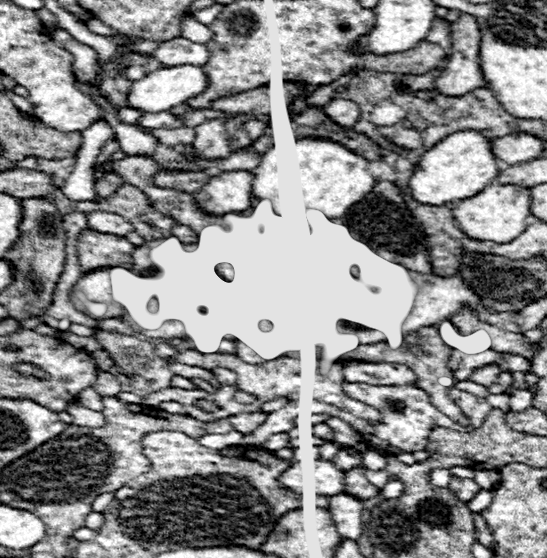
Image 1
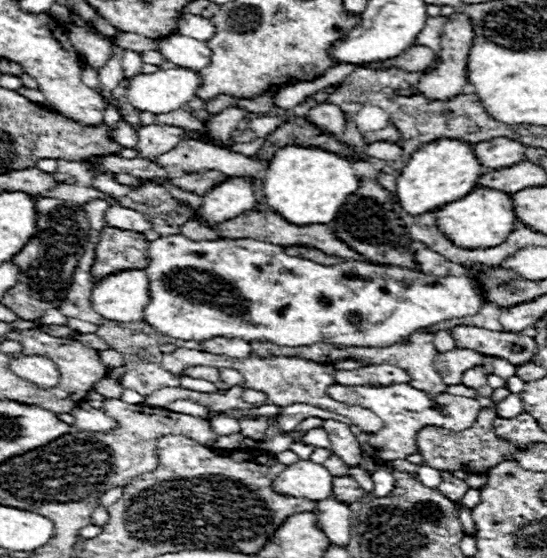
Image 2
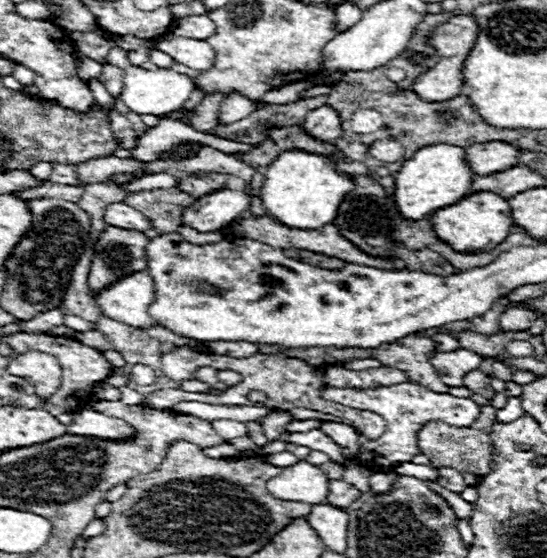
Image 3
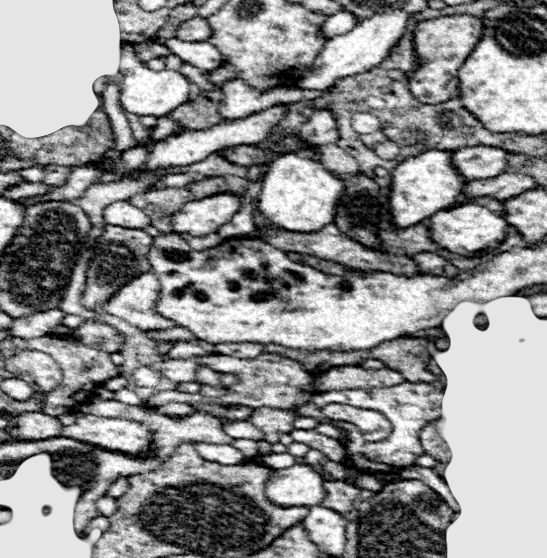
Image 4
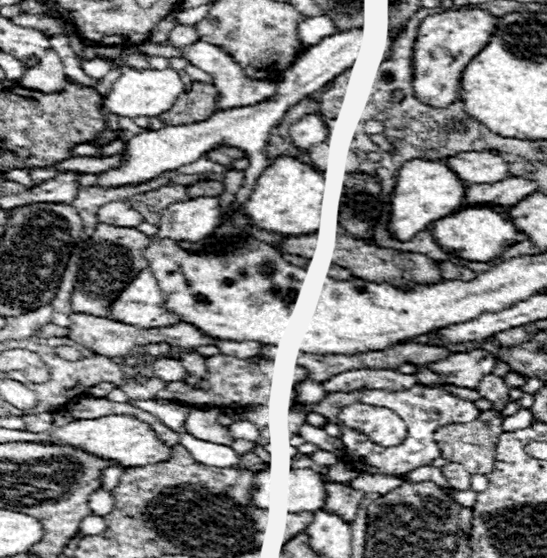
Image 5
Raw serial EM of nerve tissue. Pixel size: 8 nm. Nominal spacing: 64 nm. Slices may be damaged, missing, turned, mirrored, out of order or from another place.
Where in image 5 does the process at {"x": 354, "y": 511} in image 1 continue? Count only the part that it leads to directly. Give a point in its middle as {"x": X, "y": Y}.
{"x": 331, "y": 535}

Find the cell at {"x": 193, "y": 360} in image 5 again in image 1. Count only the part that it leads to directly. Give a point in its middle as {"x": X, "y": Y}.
{"x": 185, "y": 371}

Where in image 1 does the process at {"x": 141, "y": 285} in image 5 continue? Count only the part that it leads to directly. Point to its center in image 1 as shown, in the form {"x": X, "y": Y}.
{"x": 101, "y": 294}

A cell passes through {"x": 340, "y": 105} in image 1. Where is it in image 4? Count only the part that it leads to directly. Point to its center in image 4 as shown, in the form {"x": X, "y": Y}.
{"x": 321, "y": 129}

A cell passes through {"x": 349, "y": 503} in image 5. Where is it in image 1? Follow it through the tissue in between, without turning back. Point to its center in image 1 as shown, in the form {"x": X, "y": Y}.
{"x": 356, "y": 484}

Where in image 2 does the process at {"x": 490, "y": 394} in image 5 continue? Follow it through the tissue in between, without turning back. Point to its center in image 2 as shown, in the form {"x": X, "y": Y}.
{"x": 476, "y": 379}

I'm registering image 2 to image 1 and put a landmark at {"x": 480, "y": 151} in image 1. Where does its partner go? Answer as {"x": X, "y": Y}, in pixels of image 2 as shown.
{"x": 469, "y": 152}

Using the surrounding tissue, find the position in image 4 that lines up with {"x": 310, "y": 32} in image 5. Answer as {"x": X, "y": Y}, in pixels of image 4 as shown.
{"x": 322, "y": 34}

